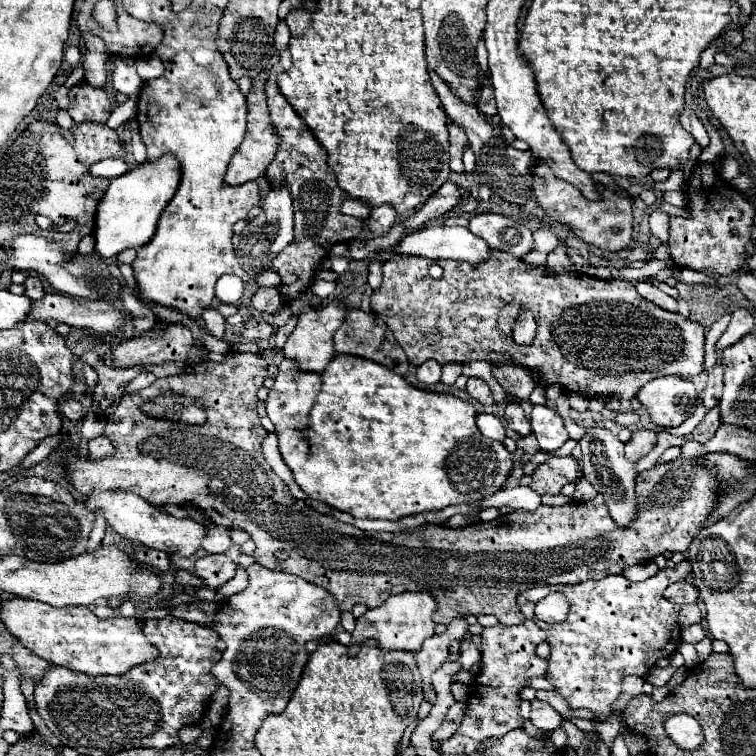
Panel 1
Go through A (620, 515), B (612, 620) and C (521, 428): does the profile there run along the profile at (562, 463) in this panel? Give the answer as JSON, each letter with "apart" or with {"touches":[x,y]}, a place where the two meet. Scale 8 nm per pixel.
{"A":{"touches":[580,467]},"B":"apart","C":"apart"}

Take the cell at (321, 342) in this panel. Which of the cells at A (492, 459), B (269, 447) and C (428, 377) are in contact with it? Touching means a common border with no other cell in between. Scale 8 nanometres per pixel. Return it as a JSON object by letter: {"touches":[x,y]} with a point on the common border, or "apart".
{"A":{"touches":[308,370]},"B":"apart","C":"apart"}

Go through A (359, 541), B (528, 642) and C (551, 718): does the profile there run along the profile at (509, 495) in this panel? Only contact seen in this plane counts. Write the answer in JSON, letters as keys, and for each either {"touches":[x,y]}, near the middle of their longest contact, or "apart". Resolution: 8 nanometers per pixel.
{"A":{"touches":[528,510]},"B":"apart","C":"apart"}

